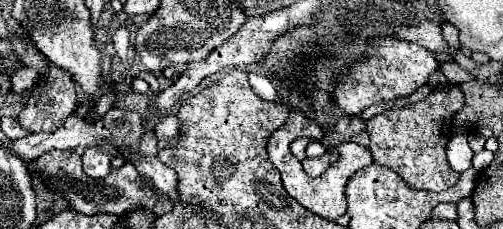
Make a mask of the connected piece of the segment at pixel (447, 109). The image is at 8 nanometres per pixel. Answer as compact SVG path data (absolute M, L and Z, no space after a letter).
M450 84L442 90L430 92L428 98L416 104L390 108L382 114L376 114L366 122L374 162L386 164L386 168L398 172L412 188L442 192L454 186L460 174L448 164L446 144L452 138L452 118L462 104L464 96L458 84Z

